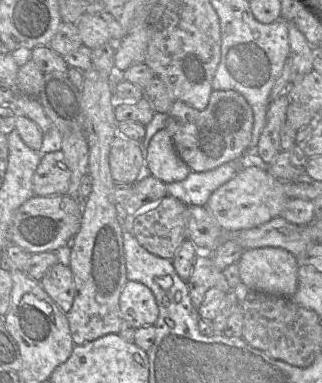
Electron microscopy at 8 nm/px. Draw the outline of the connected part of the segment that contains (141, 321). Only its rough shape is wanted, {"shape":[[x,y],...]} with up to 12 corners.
{"shape":[[127,281],[121,317],[135,329],[155,325],[159,308],[152,291]]}

